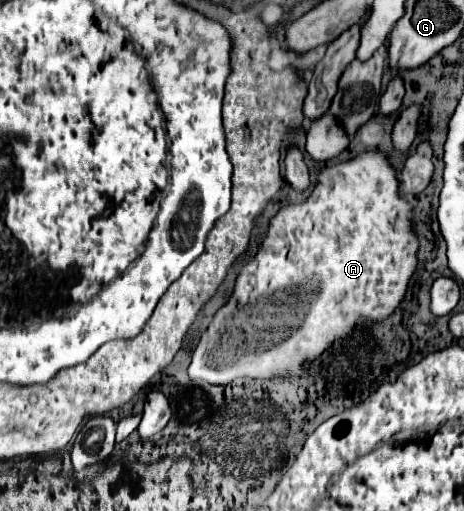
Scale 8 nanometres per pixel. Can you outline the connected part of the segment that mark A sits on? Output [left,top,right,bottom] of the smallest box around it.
[189,151,419,385]

